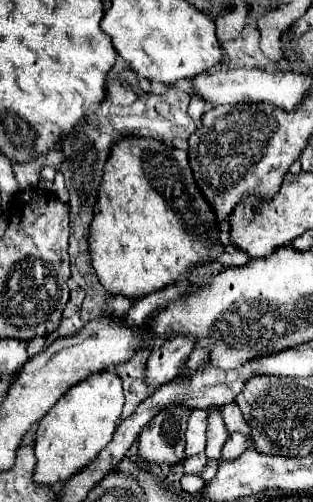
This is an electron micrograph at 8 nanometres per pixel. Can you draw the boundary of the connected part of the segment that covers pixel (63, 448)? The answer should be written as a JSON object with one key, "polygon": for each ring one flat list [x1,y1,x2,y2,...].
{"polygon":[[102,371,70,387,38,423,34,445,38,465,34,481,56,485,70,479,84,465,88,465,88,461,92,461,92,457,96,457,96,453,100,453,100,449,104,449,104,445,108,445,108,441,112,439,122,413,122,405,122,381,116,373]]}

